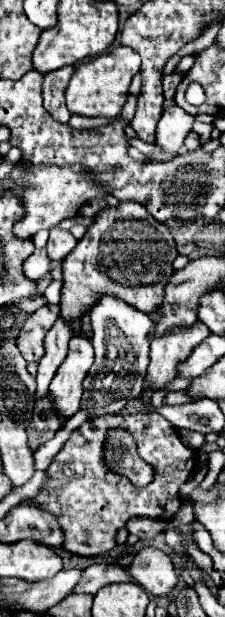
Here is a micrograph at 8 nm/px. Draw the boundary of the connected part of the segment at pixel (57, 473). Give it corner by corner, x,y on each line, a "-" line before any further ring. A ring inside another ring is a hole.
135,413
135,415
99,415
93,423
83,423
63,449
57,453
49,467
49,479
43,483
41,493
33,499
37,507
57,515
61,527
65,527
65,549
83,557
111,551
117,543
117,531
125,527
131,517
147,515
153,519
173,519
181,507
181,485
191,477
197,465
197,453
179,439
177,429
159,413
-
113,427
121,427
133,435
137,453
151,464
156,473
149,487
137,489
133,483
115,473
103,459
105,441

